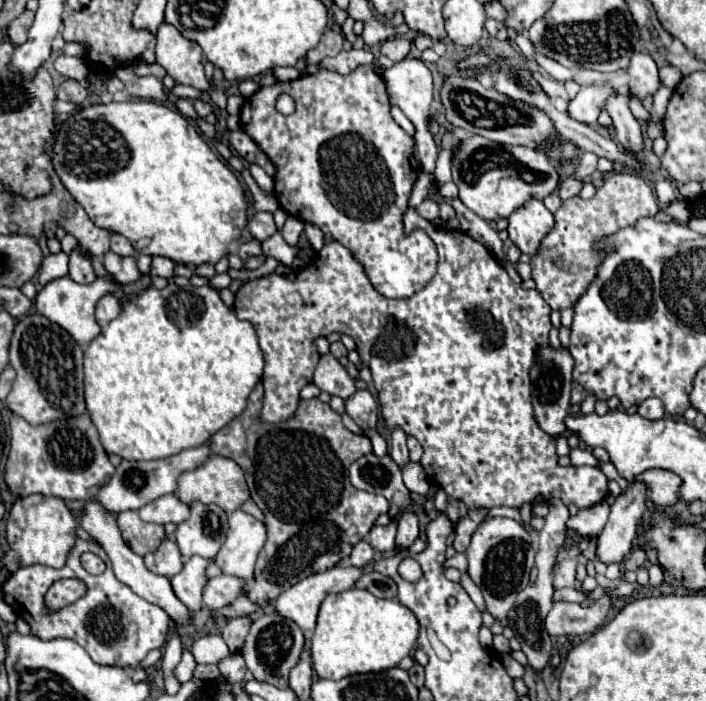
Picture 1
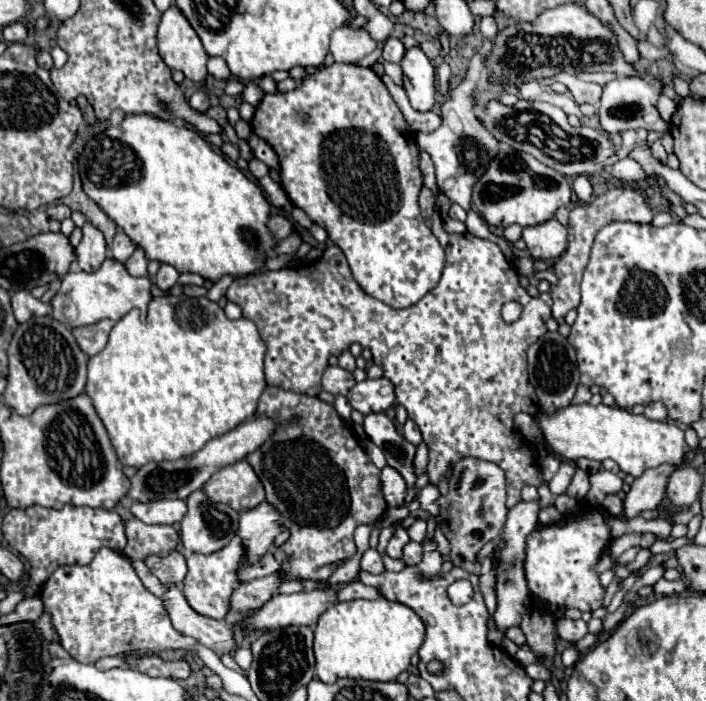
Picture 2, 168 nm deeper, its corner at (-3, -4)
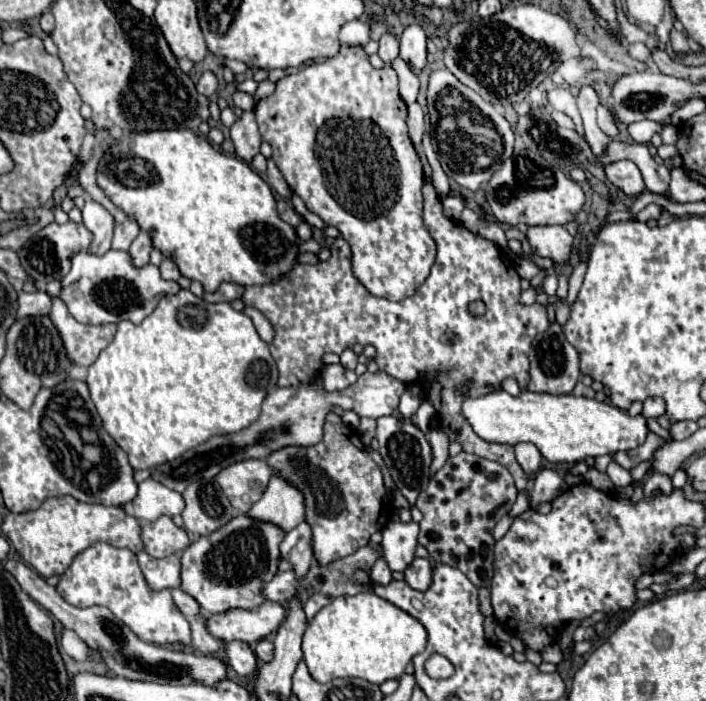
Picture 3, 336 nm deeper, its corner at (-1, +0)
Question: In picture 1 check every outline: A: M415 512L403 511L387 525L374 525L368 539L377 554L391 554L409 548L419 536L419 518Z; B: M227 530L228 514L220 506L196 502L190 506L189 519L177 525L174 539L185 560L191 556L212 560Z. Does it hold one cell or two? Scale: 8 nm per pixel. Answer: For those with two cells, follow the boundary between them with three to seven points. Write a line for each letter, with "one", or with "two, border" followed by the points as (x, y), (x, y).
A: two, border (395, 520), (395, 535), (396, 549)
B: one

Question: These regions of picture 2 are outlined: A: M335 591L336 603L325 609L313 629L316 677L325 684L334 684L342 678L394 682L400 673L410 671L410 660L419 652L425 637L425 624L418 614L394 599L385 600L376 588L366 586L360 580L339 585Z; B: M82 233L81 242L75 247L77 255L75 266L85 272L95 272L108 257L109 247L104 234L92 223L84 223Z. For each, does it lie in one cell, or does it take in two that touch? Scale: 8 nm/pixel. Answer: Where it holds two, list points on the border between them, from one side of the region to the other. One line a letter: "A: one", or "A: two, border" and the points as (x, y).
A: two, border (381, 597), (373, 599), (357, 598), (336, 603)
B: one

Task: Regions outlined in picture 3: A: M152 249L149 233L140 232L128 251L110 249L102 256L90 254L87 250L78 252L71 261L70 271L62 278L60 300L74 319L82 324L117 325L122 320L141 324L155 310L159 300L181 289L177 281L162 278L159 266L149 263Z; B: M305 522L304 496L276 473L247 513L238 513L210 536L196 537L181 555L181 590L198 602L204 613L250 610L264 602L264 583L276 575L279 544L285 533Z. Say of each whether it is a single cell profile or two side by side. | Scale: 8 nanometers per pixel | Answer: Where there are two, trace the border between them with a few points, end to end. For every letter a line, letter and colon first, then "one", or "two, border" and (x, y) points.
A: two, border (128, 251), (130, 259), (136, 266), (148, 263)
B: two, border (246, 514), (253, 519), (260, 519), (277, 525), (285, 532)

